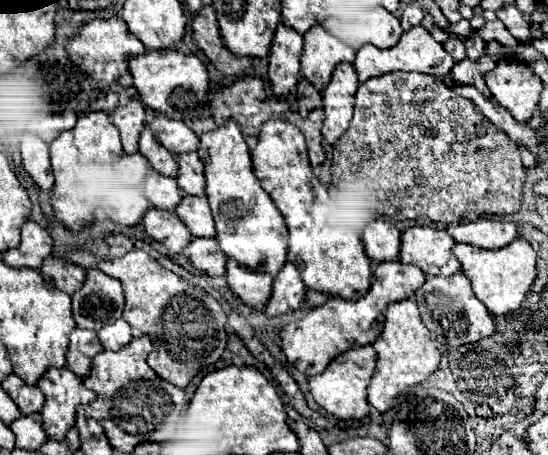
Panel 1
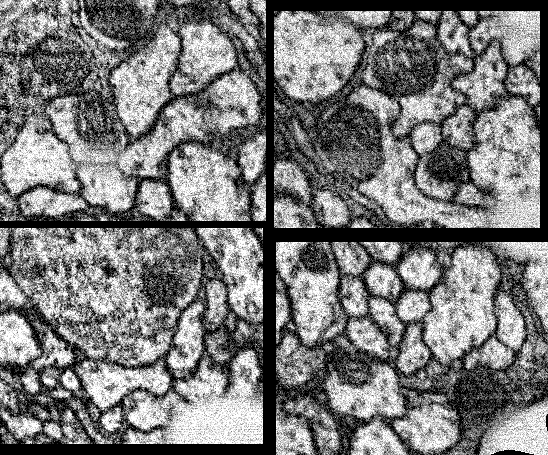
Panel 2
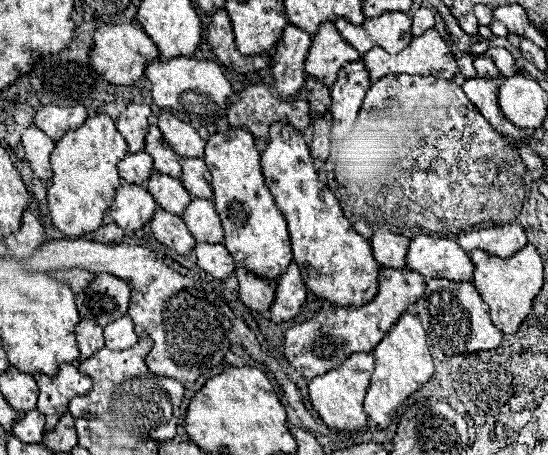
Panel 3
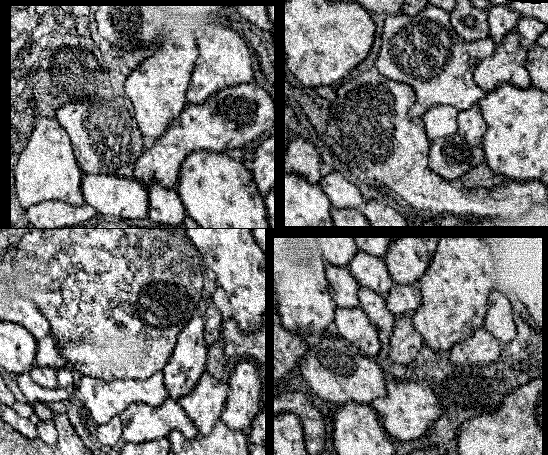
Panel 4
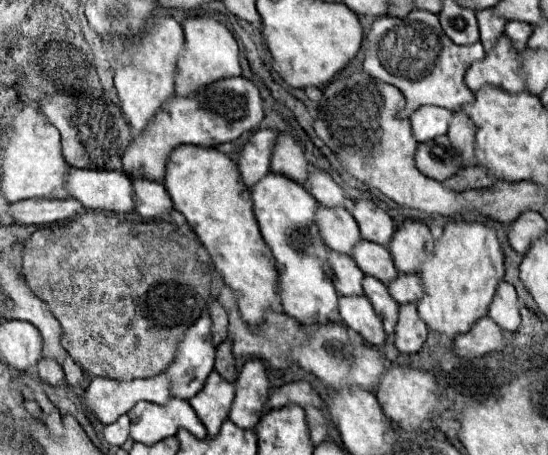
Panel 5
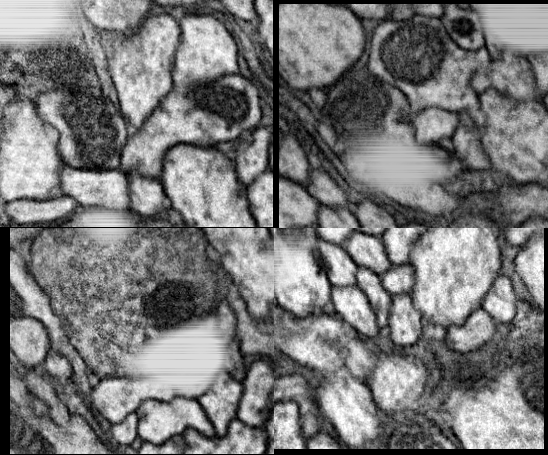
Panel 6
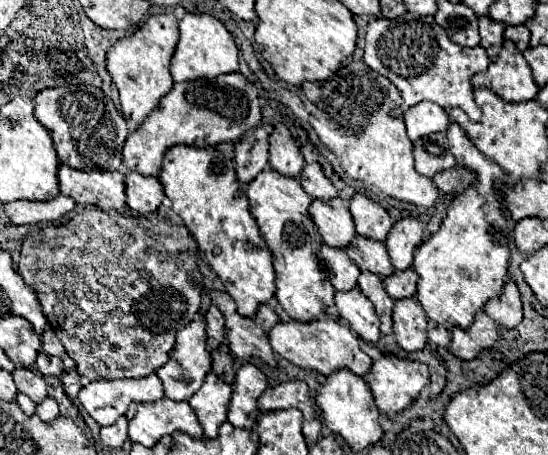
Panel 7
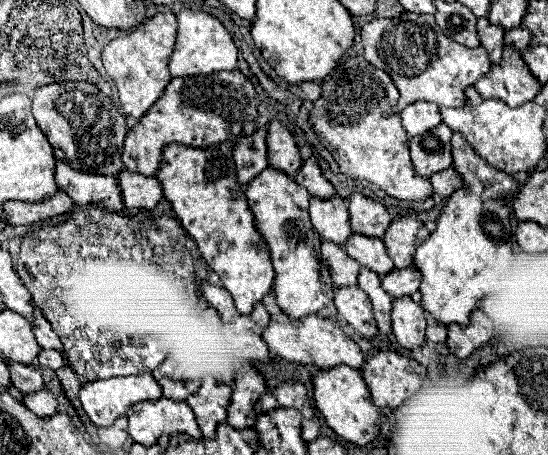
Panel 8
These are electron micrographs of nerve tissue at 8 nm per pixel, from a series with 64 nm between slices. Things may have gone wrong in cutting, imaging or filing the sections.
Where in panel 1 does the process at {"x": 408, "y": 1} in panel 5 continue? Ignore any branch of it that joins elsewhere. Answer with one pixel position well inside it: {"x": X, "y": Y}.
{"x": 145, "y": 454}

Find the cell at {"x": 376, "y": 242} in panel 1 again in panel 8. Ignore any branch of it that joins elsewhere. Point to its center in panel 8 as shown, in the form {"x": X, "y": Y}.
{"x": 139, "y": 192}

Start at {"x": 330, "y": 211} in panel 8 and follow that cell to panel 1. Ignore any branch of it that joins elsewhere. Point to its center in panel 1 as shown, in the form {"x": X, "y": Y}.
{"x": 194, "y": 211}

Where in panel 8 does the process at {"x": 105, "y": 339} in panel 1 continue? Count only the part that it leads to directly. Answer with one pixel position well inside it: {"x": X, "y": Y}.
{"x": 422, "y": 117}

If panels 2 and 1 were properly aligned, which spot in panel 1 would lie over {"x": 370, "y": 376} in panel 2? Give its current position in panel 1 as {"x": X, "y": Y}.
{"x": 172, "y": 99}

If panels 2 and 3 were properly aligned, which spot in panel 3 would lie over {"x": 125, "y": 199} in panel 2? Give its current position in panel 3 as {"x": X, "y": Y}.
{"x": 414, "y": 246}

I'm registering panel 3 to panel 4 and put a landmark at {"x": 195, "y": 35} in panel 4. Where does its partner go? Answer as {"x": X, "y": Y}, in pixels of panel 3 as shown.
{"x": 368, "y": 423}

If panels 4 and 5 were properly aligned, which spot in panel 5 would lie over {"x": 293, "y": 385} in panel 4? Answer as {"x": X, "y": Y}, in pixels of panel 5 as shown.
{"x": 299, "y": 375}

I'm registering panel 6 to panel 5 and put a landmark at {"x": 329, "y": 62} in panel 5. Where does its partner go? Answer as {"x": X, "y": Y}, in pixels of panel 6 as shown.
{"x": 334, "y": 66}

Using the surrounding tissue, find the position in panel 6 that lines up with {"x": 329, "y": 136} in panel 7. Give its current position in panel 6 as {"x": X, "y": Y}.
{"x": 334, "y": 140}

